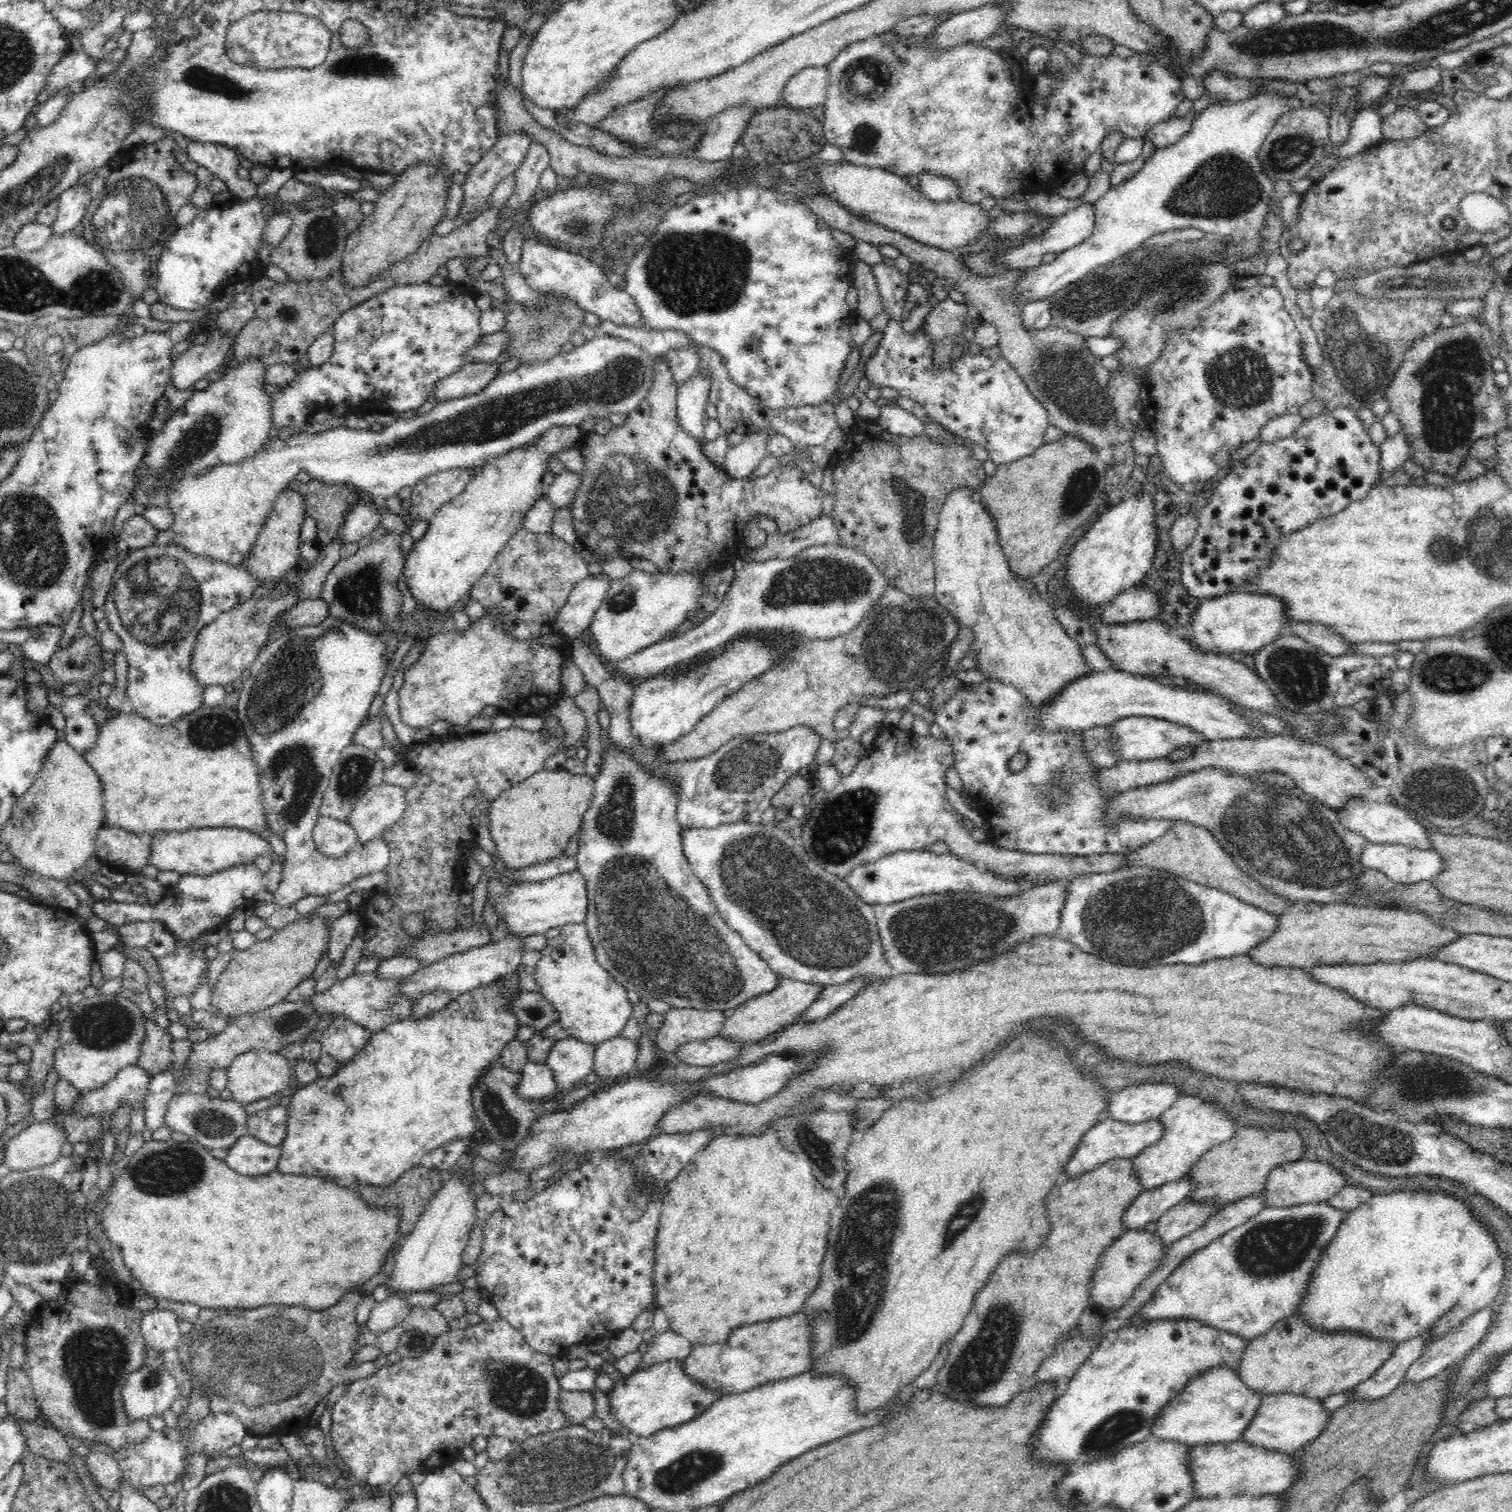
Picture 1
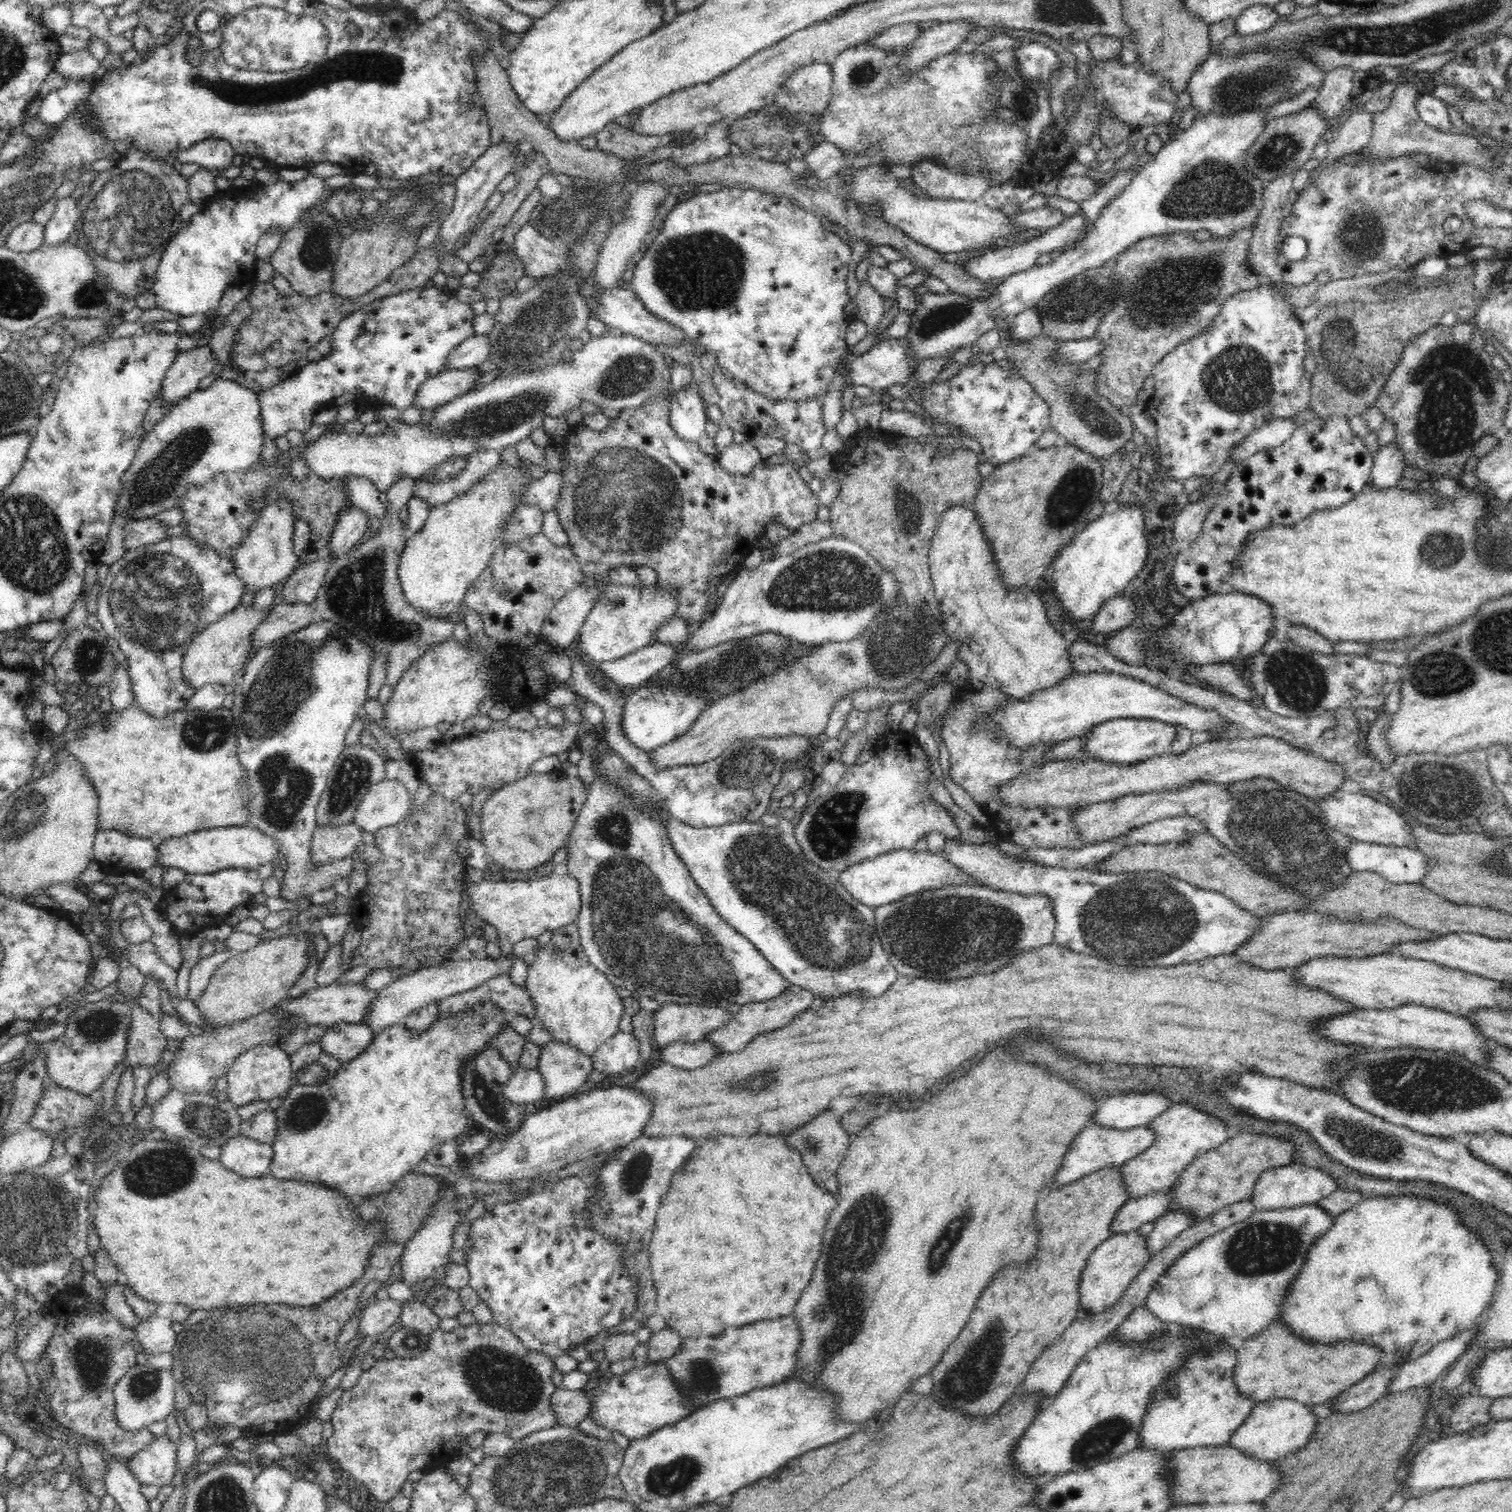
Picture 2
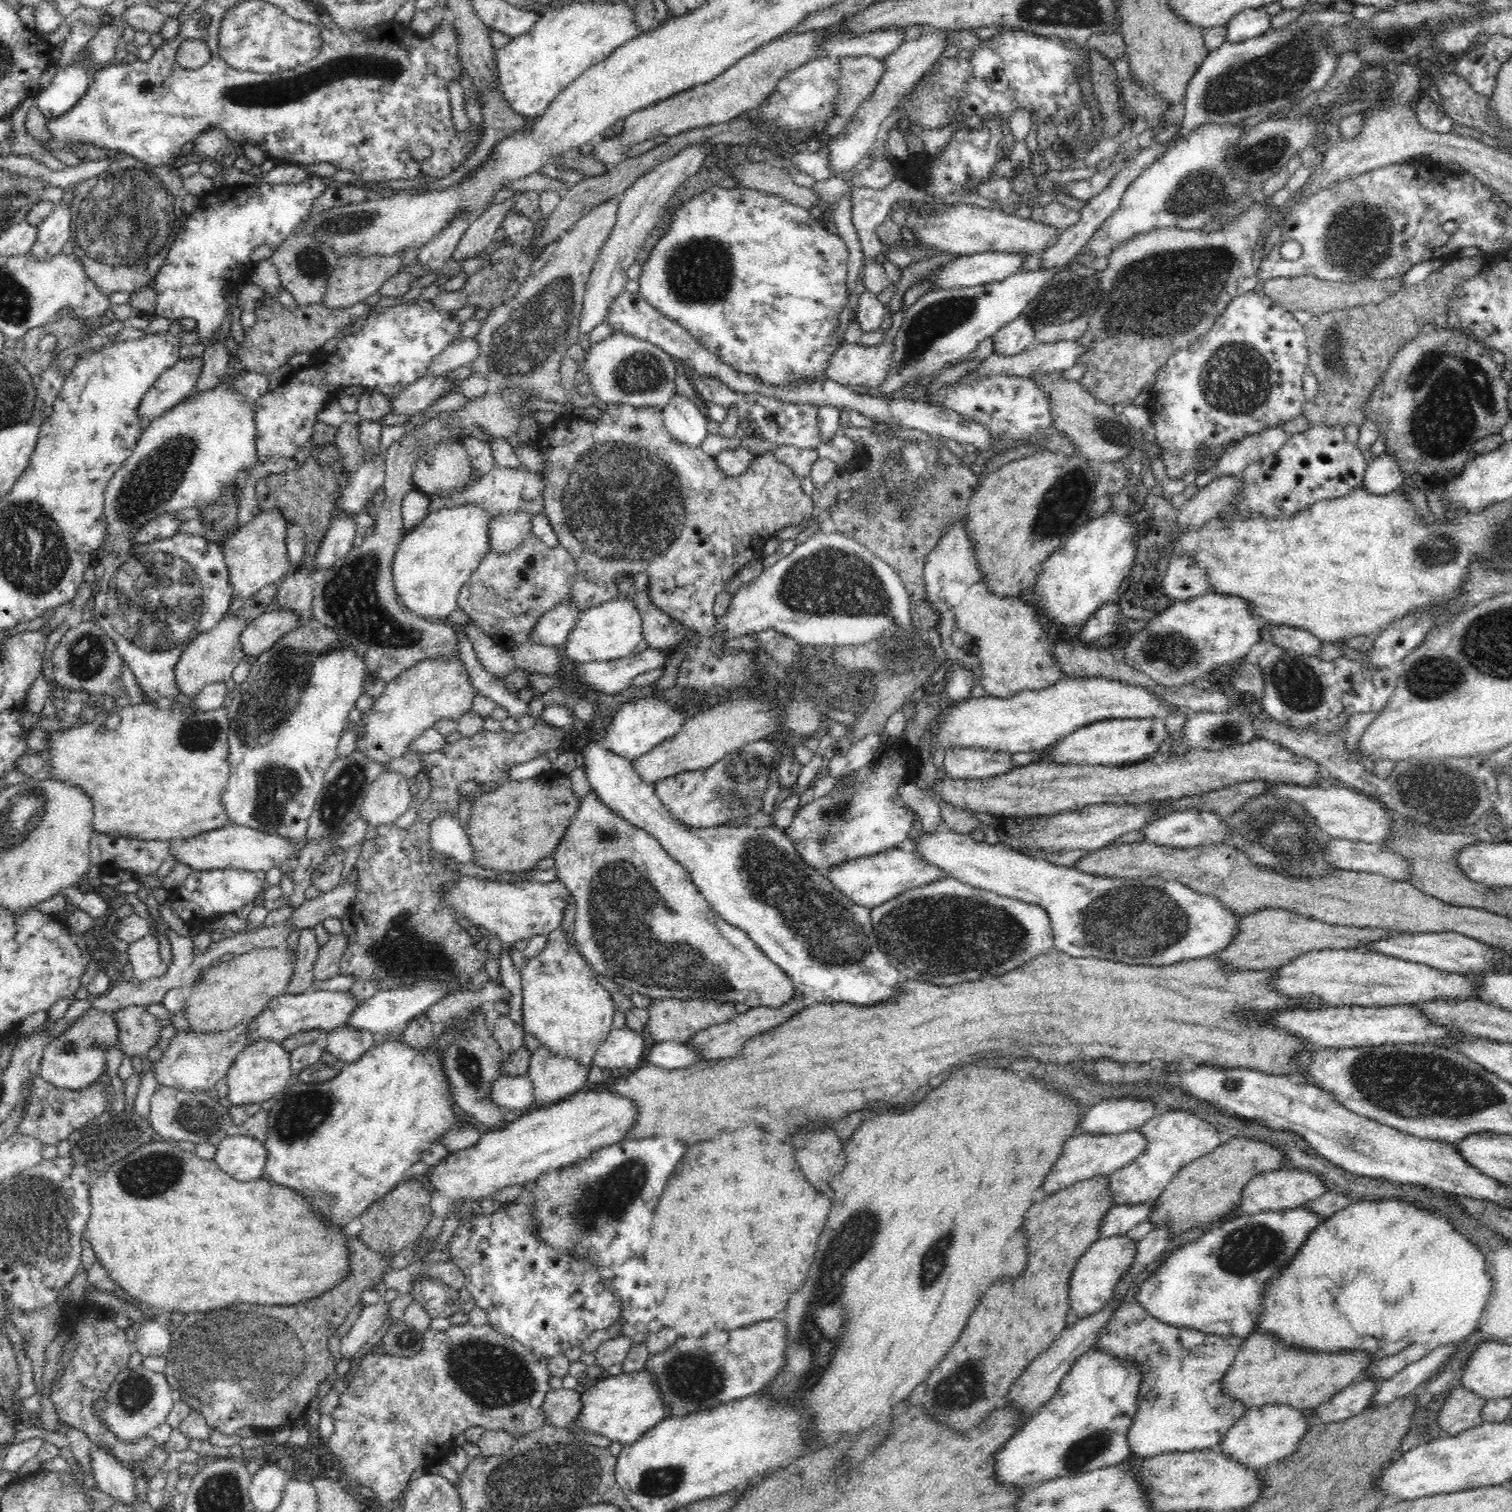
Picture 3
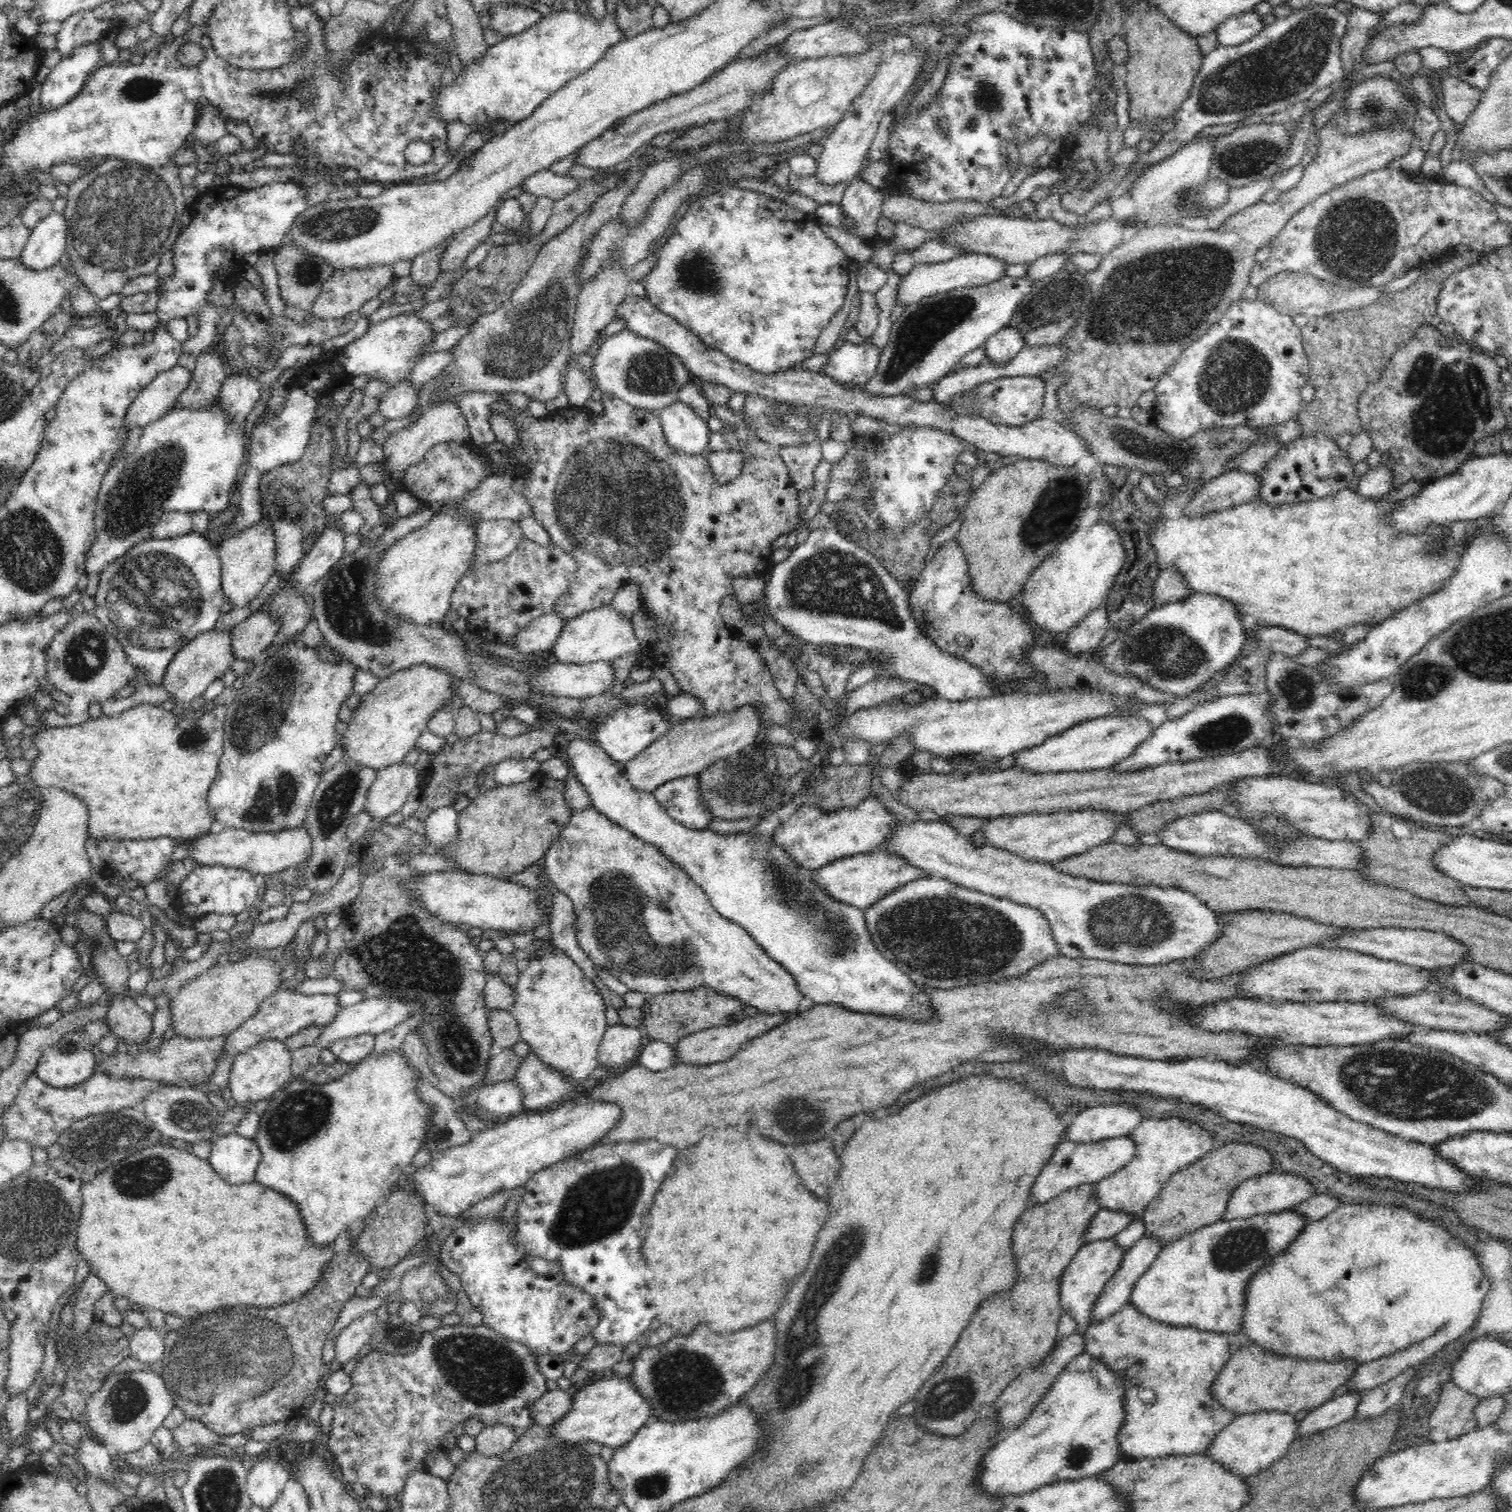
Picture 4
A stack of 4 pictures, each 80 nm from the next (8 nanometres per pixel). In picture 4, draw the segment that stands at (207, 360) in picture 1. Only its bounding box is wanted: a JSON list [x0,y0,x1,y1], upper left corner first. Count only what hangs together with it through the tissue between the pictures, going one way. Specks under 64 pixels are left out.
[123,365,190,430]

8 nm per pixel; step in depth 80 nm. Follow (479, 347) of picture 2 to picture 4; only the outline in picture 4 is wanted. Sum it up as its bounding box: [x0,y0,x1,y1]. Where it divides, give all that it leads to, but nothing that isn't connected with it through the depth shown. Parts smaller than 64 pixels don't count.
[407,350,453,387]

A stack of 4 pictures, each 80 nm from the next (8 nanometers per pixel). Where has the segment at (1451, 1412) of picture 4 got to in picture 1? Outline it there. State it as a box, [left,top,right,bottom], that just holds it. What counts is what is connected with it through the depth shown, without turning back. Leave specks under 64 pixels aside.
[1459,1397,1501,1434]

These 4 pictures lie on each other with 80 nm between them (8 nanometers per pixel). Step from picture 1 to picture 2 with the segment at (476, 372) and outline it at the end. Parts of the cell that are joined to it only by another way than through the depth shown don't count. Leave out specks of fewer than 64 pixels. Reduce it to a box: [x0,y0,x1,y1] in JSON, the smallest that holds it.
[412,368,482,409]

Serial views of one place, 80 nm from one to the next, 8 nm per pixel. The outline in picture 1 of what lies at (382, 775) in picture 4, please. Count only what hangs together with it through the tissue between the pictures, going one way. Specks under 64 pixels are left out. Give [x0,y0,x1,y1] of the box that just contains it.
[348,784,406,844]

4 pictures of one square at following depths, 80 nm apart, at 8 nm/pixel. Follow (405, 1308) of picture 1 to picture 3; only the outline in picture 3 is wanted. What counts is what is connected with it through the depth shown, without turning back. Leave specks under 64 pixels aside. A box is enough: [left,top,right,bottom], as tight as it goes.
[340,1299,390,1358]

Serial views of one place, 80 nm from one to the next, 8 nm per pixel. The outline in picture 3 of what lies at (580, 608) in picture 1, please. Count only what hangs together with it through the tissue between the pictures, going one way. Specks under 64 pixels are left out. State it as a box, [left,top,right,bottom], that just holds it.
[529,598,581,646]

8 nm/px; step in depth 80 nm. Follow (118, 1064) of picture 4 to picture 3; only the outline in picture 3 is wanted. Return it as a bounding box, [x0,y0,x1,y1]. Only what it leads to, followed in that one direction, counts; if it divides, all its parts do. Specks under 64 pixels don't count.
[147,1020,254,1091]

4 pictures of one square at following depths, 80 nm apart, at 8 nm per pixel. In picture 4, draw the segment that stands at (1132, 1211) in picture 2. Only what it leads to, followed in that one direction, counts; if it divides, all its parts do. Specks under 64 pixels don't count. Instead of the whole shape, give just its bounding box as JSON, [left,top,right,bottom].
[1084,1209,1143,1243]

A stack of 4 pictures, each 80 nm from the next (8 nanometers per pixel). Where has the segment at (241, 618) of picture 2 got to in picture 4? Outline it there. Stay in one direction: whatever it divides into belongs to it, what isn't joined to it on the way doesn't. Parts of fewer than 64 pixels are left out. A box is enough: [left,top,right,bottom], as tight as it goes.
[161,629,236,709]

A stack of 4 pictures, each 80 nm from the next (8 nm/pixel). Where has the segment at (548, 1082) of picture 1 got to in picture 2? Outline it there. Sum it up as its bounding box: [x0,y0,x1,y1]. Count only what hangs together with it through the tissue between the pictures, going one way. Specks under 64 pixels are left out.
[503,1068,544,1108]

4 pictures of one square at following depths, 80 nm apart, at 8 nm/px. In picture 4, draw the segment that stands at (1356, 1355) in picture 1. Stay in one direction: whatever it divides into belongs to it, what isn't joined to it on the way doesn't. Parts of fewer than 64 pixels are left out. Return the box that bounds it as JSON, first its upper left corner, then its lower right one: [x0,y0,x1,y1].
[1211,1342,1360,1416]

